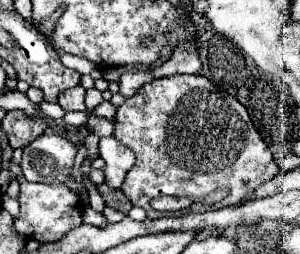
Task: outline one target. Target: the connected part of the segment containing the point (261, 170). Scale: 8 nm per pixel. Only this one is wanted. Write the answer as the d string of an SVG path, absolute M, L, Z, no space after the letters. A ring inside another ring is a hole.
M172 75L144 85L134 97L128 97L120 107L116 107L112 125L114 137L136 153L136 163L126 173L122 191L132 201L132 205L142 207L150 219L166 217L166 213L154 211L150 207L150 201L154 197L160 195L188 197L192 201L192 207L188 207L188 211L194 211L194 203L204 205L202 201L216 189L228 187L230 193L216 207L238 205L252 191L256 191L256 187L260 187L262 183L270 181L276 173L280 173L278 165L272 159L272 151L262 141L260 133L254 129L244 105L238 103L226 91L220 91L212 81L208 81L202 75Z

